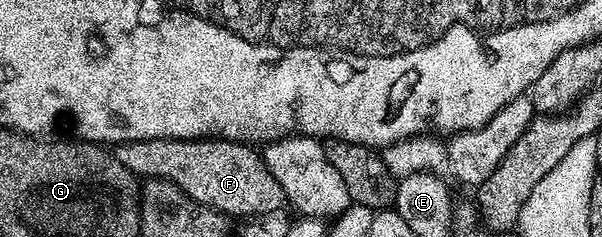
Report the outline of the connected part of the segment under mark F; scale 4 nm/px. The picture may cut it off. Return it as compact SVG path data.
M204 138L202 140L134 140L128 144L116 147L114 149L115 156L122 164L135 173L139 178L158 178L160 180L172 180L182 192L189 198L193 198L197 202L201 202L205 206L215 208L219 212L224 212L229 218L236 218L235 216L247 216L243 218L251 218L254 212L275 212L279 207L285 204L284 195L281 186L278 184L276 178L270 173L263 162L263 157L250 144L241 144L237 140L216 140L214 138Z

